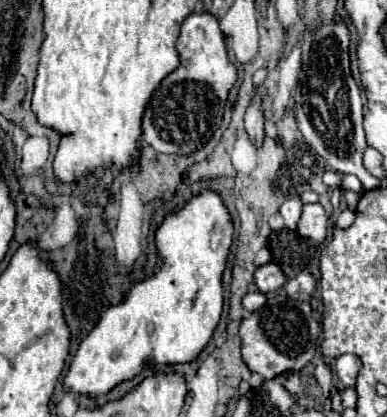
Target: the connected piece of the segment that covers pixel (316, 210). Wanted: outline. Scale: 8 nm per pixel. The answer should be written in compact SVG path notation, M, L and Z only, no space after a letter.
M320 203L304 205L302 217L298 221L296 231L298 231L298 235L302 235L306 239L312 239L316 243L322 243L326 239L328 217L326 217L326 213L324 213L324 209L322 209Z

